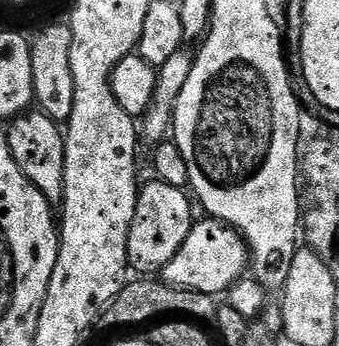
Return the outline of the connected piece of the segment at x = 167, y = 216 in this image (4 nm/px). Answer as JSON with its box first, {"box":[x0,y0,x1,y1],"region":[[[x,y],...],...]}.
{"box":[129,179,195,275],"region":[[[150,179],[140,186],[135,207],[135,219],[129,224],[129,263],[138,274],[153,275],[164,270],[166,263],[183,247],[183,239],[195,223],[190,194],[167,183]]]}

